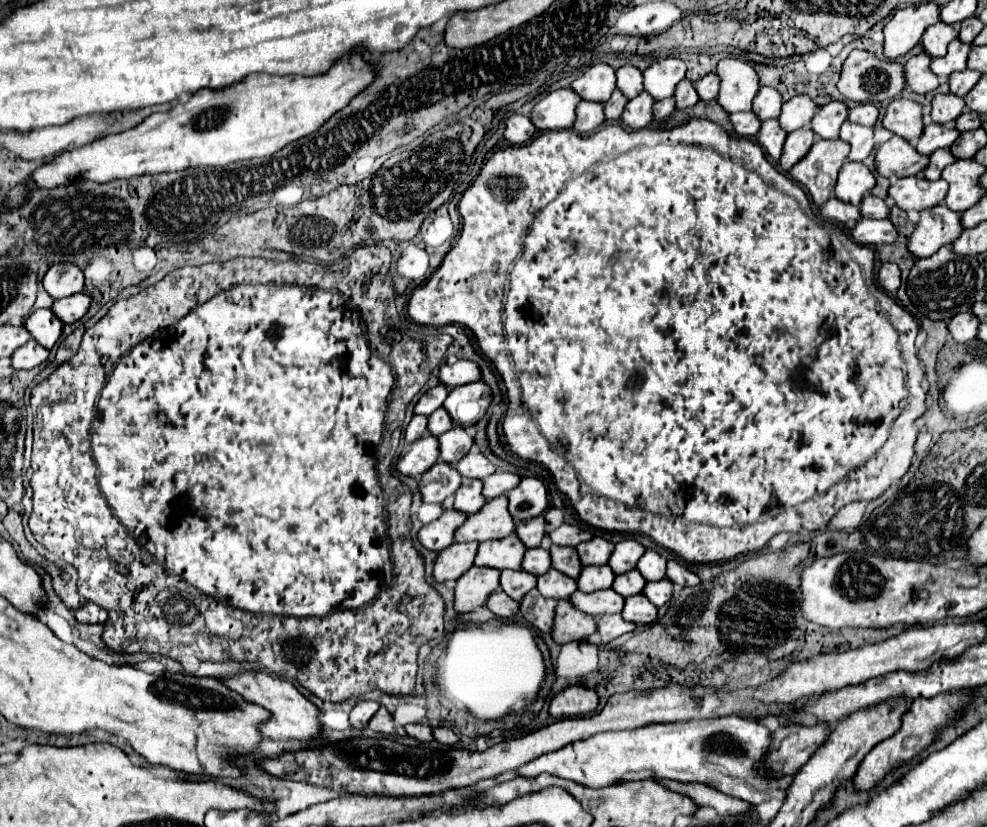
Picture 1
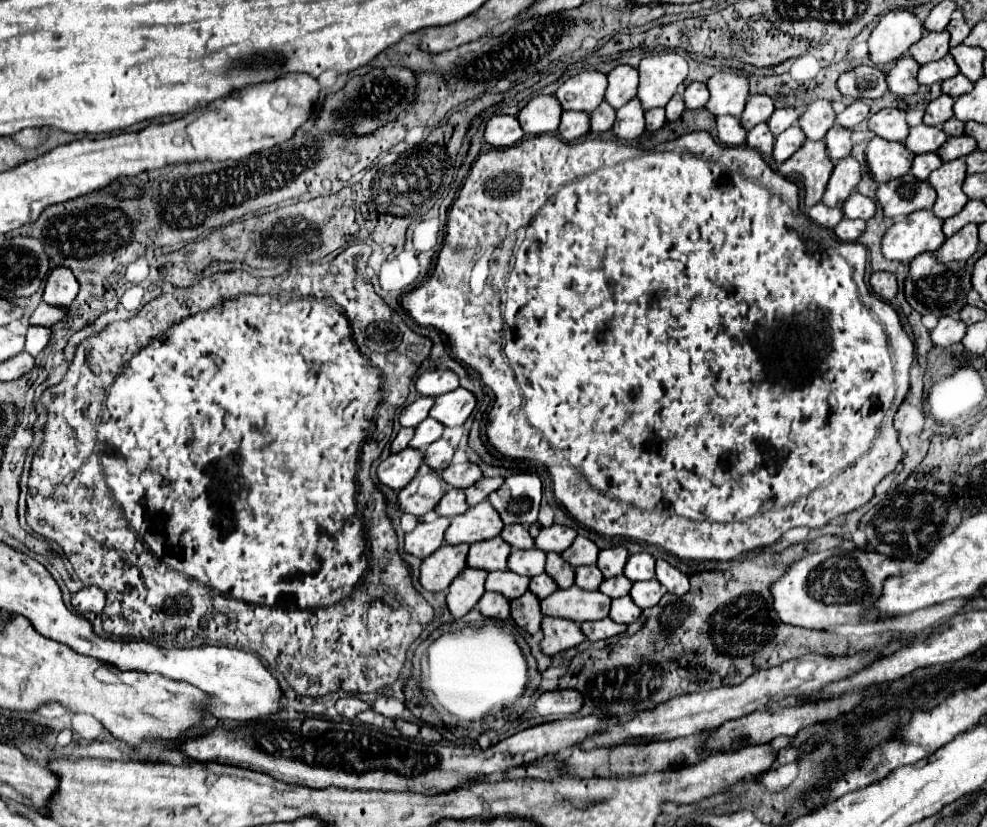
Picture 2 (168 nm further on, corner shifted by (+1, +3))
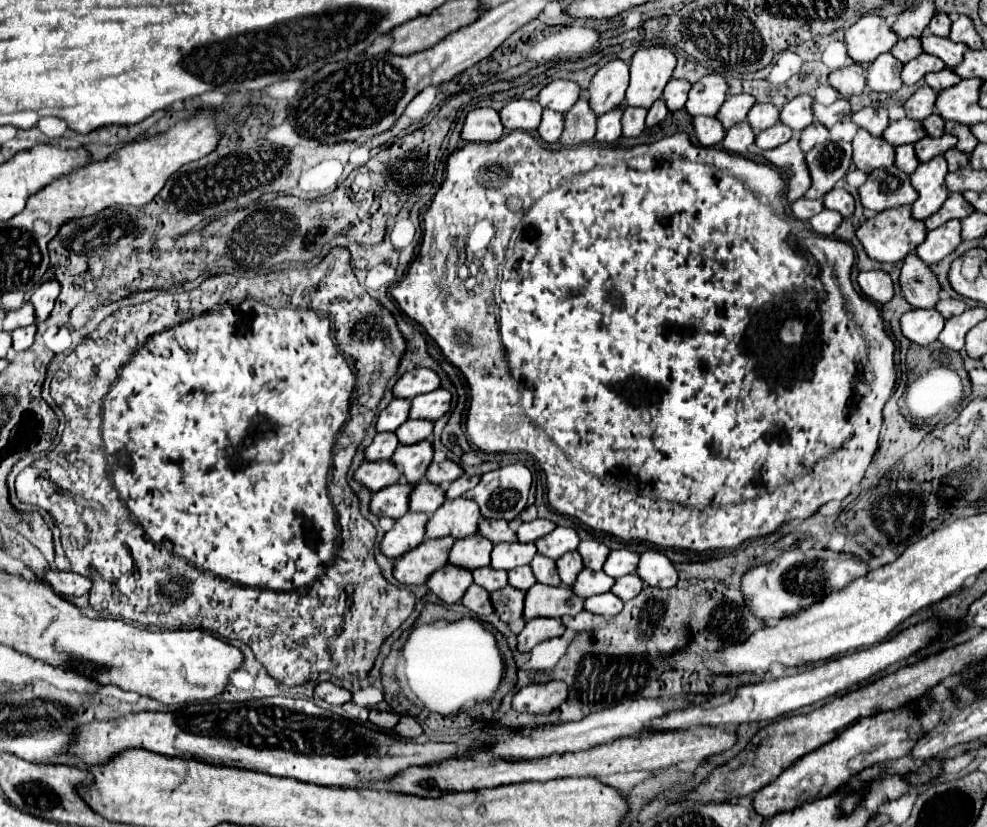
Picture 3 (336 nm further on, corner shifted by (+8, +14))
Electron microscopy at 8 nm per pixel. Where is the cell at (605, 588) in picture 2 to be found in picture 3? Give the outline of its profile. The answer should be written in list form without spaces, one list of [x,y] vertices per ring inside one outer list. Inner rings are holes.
[[[584,568],[576,576],[576,582],[572,584],[572,592],[578,598],[590,598],[590,596],[596,596],[596,594],[608,592],[612,586],[614,586],[614,580],[608,574],[604,574],[602,570],[594,572],[594,570]]]

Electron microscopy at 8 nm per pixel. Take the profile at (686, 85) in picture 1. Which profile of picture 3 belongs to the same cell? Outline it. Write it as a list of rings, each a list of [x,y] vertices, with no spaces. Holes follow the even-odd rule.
[[[656,100],[656,104],[652,104],[648,116],[646,116],[646,128],[652,128],[656,124],[660,124],[664,118],[666,118],[668,110],[666,110],[666,104],[662,100]]]

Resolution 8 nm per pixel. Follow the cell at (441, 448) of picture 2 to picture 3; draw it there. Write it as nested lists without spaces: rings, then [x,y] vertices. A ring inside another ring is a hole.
[[[430,440],[412,444],[412,446],[398,446],[392,456],[392,464],[398,470],[402,470],[408,484],[418,484],[432,462],[432,452],[434,450]]]

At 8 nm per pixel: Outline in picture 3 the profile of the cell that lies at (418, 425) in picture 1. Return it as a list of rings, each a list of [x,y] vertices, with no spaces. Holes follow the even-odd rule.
[[[382,432],[382,434],[376,434],[374,442],[364,448],[364,460],[368,462],[376,462],[376,460],[390,460],[394,450],[398,446],[398,438],[394,432]]]

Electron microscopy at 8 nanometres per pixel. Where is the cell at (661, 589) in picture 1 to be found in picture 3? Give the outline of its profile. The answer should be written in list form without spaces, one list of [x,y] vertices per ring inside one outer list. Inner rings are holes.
[[[628,574],[628,576],[624,576],[624,578],[618,578],[618,580],[614,582],[614,586],[612,586],[610,592],[612,592],[612,594],[618,594],[620,600],[628,602],[628,600],[632,600],[634,596],[638,596],[640,590],[642,590],[642,580],[640,580],[636,574]]]

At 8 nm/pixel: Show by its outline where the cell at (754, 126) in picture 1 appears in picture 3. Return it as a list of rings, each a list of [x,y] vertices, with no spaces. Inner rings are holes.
[[[696,116],[696,118],[692,118],[692,126],[694,126],[694,132],[696,132],[700,146],[706,146],[706,148],[720,144],[724,134],[726,134],[724,128],[720,126],[720,122],[714,116],[712,118]]]

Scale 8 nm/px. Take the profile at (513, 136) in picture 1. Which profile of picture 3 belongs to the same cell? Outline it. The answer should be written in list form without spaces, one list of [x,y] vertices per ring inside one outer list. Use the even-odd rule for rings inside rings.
[[[476,108],[470,110],[460,138],[464,142],[496,142],[504,134],[504,126],[500,124],[500,116],[492,108]]]

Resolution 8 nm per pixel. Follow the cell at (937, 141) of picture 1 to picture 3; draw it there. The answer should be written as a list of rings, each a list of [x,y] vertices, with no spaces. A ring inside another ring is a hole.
[[[902,118],[898,122],[890,122],[888,128],[884,130],[882,138],[886,142],[890,142],[892,146],[902,146],[902,144],[914,144],[920,138],[924,138],[924,128],[920,126],[920,122],[910,120],[910,118]]]

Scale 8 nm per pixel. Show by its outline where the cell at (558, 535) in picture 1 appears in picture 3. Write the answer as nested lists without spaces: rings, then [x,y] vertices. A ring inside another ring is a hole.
[[[532,520],[532,522],[524,522],[520,524],[520,528],[516,530],[516,538],[520,542],[536,542],[538,538],[550,534],[556,528],[556,524],[552,524],[550,520]]]

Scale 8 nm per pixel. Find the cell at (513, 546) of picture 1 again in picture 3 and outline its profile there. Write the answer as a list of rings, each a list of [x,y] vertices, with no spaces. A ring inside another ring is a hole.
[[[474,534],[468,538],[460,538],[454,542],[450,554],[448,554],[448,562],[452,566],[458,568],[466,568],[466,570],[476,570],[482,566],[490,564],[490,552],[492,552],[494,544],[488,542],[484,536]]]

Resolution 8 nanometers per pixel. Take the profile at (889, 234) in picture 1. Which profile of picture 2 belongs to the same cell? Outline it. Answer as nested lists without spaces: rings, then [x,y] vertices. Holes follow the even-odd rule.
[[[843,219],[837,227],[835,227],[835,235],[841,241],[857,241],[857,237],[867,229],[867,221],[859,221],[859,219]]]

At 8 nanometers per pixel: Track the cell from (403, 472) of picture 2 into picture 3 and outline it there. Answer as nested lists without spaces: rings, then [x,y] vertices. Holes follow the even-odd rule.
[[[388,460],[362,462],[360,468],[354,472],[354,480],[360,482],[370,492],[378,492],[386,486],[392,486],[400,478],[402,478],[400,470],[396,470],[396,466],[392,466],[392,462]]]

